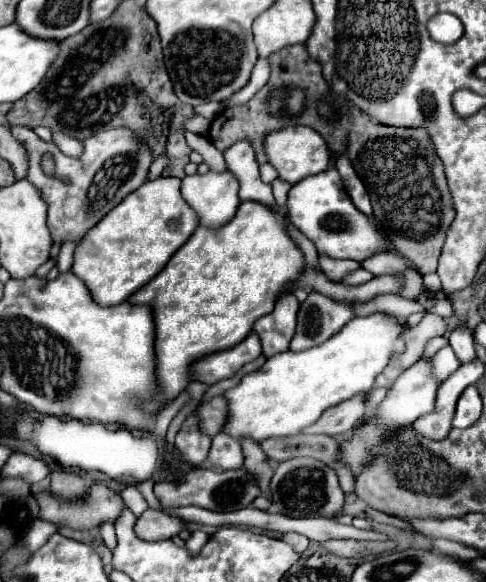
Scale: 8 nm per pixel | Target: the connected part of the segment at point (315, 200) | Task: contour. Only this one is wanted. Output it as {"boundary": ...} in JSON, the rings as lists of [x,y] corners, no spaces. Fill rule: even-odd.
{"boundary":[[[336,168],[324,170],[322,174],[314,174],[296,182],[288,192],[286,208],[292,224],[314,242],[320,254],[362,262],[386,248],[384,238],[376,230],[376,224],[368,222],[368,218],[360,214],[348,200],[348,194],[344,192]]]}

